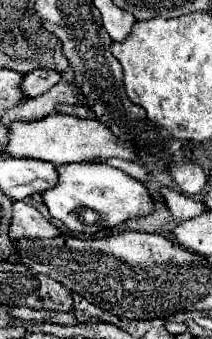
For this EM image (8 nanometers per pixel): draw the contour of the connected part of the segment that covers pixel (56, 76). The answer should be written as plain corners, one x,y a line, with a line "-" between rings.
31,70
23,78
23,90
27,92
29,98
35,98
39,94
49,92
55,84
59,84
61,74
55,70

